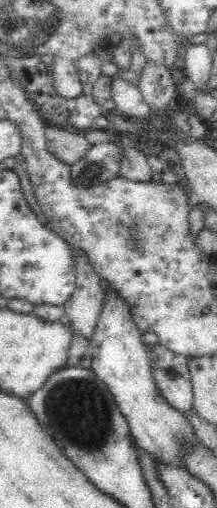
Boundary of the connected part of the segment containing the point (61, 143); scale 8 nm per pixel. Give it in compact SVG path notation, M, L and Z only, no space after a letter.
M53 126L45 127L46 146L64 164L73 165L85 157L90 148L84 132L71 133Z

